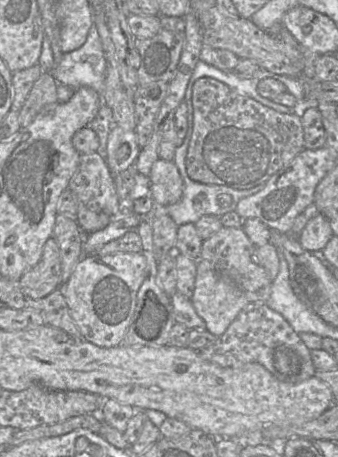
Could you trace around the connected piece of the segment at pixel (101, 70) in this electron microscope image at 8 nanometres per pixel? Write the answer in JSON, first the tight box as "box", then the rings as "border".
{"box":[51,25,107,94],"border":[[[95,25],[90,28],[85,43],[79,49],[63,53],[59,45],[58,52],[61,52],[62,58],[60,64],[51,74],[56,78],[59,84],[67,85],[74,89],[89,87],[100,94],[103,92],[107,63],[101,38]]]}

